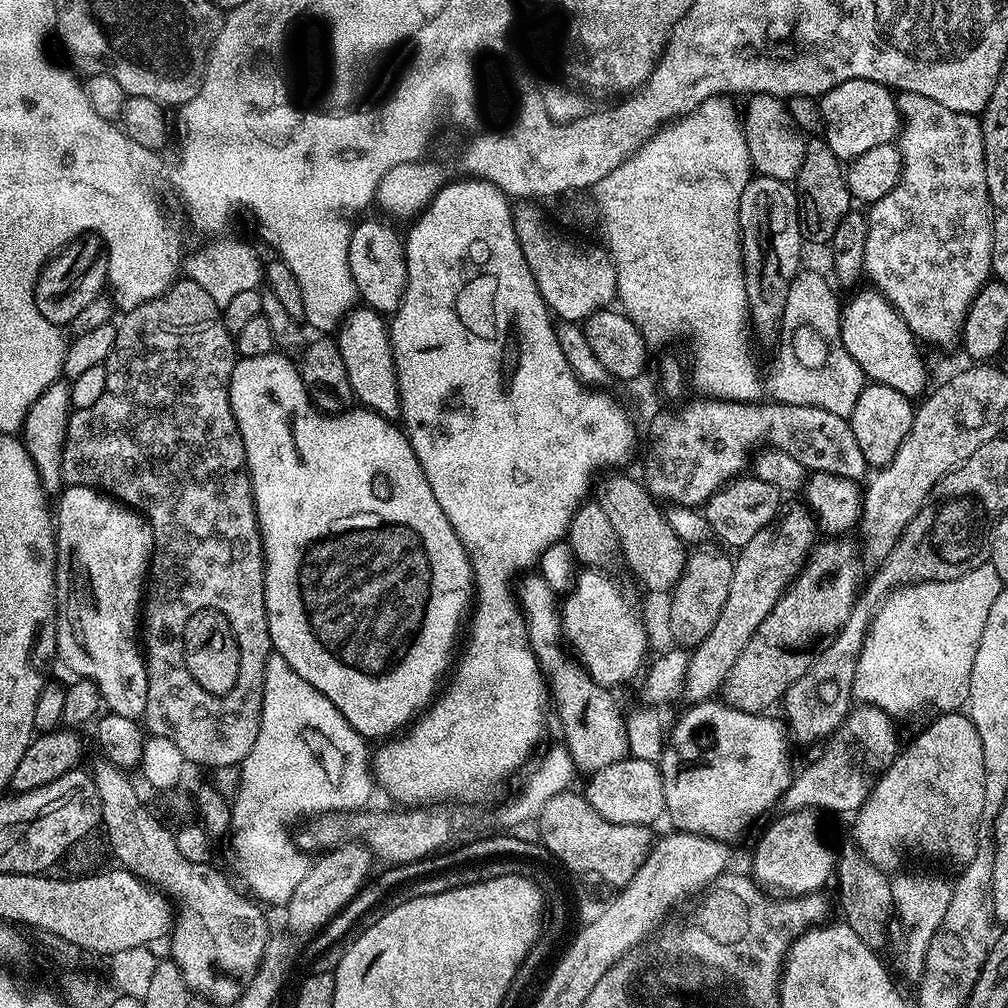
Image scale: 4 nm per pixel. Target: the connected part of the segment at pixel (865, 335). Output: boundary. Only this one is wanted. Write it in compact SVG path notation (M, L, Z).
M867 291L860 296L860 304L864 308L860 308L858 301L852 300L843 305L840 313L840 333L850 358L858 362L871 383L890 386L890 390L898 390L898 394L909 398L923 397L929 384L928 368L920 357L921 345L906 326L906 322L896 313L896 307L888 300L879 301L884 313L871 312L868 307L878 300L878 296L875 291Z

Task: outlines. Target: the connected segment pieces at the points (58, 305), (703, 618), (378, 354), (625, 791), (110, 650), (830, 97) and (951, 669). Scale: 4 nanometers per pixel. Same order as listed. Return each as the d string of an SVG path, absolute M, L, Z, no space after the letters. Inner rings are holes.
M88 234L67 245L45 264L36 282L36 305L42 318L51 324L71 325L72 320L105 291L107 278L108 253L99 236Z
M702 550L693 551L696 553L694 553L693 556L691 553L691 555L689 555L687 559L685 559L684 575L681 576L680 581L678 581L675 588L671 589L670 597L672 596L672 601L669 602L668 613L666 613L666 619L668 621L668 626L670 628L670 634L672 635L673 641L675 641L675 643L679 645L679 647L685 650L694 649L697 644L700 644L702 640L706 638L708 634L710 634L710 630L712 630L714 627L714 622L717 621L719 614L722 612L722 606L724 606L726 603L726 596L729 593L730 580L731 580L731 574L732 574L733 561L729 559L729 557L726 558L716 552L698 552L698 551L702 551Z
M367 306L353 308L338 329L338 343L342 362L346 362L353 397L380 416L399 417L400 395L396 386L396 367L392 362L390 328L385 317Z
M628 756L618 763L612 763L589 777L584 795L593 811L610 822L620 825L655 825L655 821L665 815L665 792L659 765L646 759Z
M81 484L65 487L59 493L60 505L54 508L54 527L56 529L56 655L76 678L93 680L100 691L103 707L111 715L121 716L139 721L146 710L146 694L148 693L148 665L145 653L142 651L141 641L138 639L138 621L142 616L142 597L146 592L146 581L152 563L154 541L152 539L152 525L141 513L133 510L129 505L103 493L95 488L87 488Z
M869 80L842 82L819 97L819 101L824 123L823 139L842 162L850 162L866 150L874 150L874 146L887 144L897 135L900 119L896 99L883 84Z
M990 562L979 564L957 580L922 580L893 587L875 609L864 634L864 644L856 655L853 697L892 716L920 708L931 700L938 710L963 709L968 702L970 670L982 638L982 626L986 626L986 614L990 614L990 606L994 606L1001 587L998 570Z

